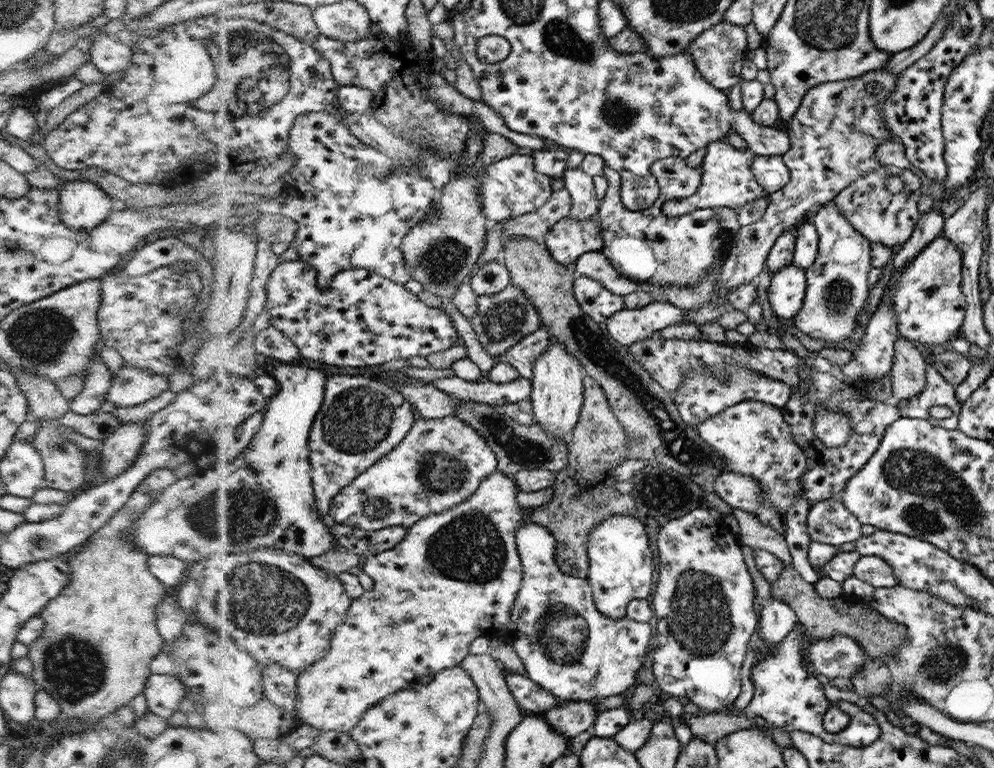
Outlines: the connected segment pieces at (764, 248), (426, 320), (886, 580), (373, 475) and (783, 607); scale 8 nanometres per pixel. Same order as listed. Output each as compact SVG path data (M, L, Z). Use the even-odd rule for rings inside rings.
M870 71L858 78L818 85L813 90L810 90L809 94L806 94L794 118L787 124L787 128L789 128L787 132L792 139L791 150L781 155L785 165L789 167L792 178L778 193L769 193L767 209L763 217L754 224L750 224L745 228L741 227L738 234L735 235L735 246L730 249L728 260L725 262L723 277L720 279L720 284L718 284L722 293L732 293L739 286L753 282L764 270L766 258L769 257L770 249L774 247L777 239L788 228L796 227L803 214L816 209L822 204L825 205L859 178L872 172L878 166L883 166L882 162L874 156L874 153L879 144L889 140L889 137L894 139L894 136L887 127L886 117L881 114L882 105L885 104L885 100L895 89L898 78L899 74L892 71ZM870 82L877 82L882 85L882 90L874 98L870 98L866 93L866 86Z
M301 260L286 262L286 264L281 264L270 279L268 295L269 300L266 303L265 309L271 316L271 324L284 332L290 341L294 341L306 359L314 360L320 364L325 363L326 365L334 367L378 367L379 365L386 364L386 362L408 360L409 358L414 358L414 356L428 358L432 354L444 352L463 342L463 338L454 322L453 315L446 311L446 309L430 307L428 303L424 303L421 300L418 294L412 294L401 282L394 282L386 278L386 276L378 274L376 271L364 268L346 270L338 274L332 280L332 283L326 287L326 290L322 290L322 288L320 288L320 282L318 282L318 270L314 269L314 266L306 264L305 262L303 263Z
M862 556L853 570L853 575L875 588L888 588L899 584L893 567L879 556Z
M458 415L446 418L418 419L409 437L397 446L388 456L378 461L370 470L358 477L350 486L334 499L330 516L340 524L355 526L362 530L382 530L396 525L411 527L418 521L431 515L454 509L465 503L477 492L482 482L486 481L497 471L497 453L492 449L485 438L474 430L463 418ZM373 498L381 498L390 502L388 518L372 518L366 514L367 502Z
M771 599L764 603L761 612L761 624L758 625L758 644L776 644L799 622L797 614L781 600Z

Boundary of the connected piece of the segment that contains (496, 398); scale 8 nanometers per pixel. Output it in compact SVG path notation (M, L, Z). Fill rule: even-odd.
M454 376L454 378L440 378L440 380L432 382L431 385L448 394L457 394L465 400L475 400L476 402L503 407L529 398L532 389L531 380L521 377L517 381L498 384L491 381L473 383Z

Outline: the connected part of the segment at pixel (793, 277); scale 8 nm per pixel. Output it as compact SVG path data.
M792 263L780 268L772 276L770 288L768 288L768 302L781 321L792 319L802 309L805 304L806 283L804 269Z

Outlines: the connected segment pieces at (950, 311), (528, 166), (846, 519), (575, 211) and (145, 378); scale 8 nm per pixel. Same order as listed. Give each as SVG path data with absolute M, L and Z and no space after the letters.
M941 236L933 240L926 249L918 254L917 258L906 267L906 271L902 271L900 279L895 282L892 289L888 289L890 296L890 304L892 310L897 316L897 327L900 335L908 340L919 340L926 344L943 343L960 330L960 326L964 323L964 312L968 312L968 304L964 300L964 288L961 286L964 277L964 254L953 240L946 239Z
M516 152L498 162L486 164L481 172L481 204L486 218L494 222L534 212L551 194L550 178L536 169L532 152Z
M838 497L827 500L815 501L807 517L807 533L814 542L829 544L835 547L849 543L853 545L855 541L862 538L862 523L850 513Z
M568 167L562 178L573 202L569 216L584 220L596 215L601 200L596 196L593 176L580 167Z
M124 365L111 378L107 400L115 407L141 405L168 391L169 386L167 377Z

